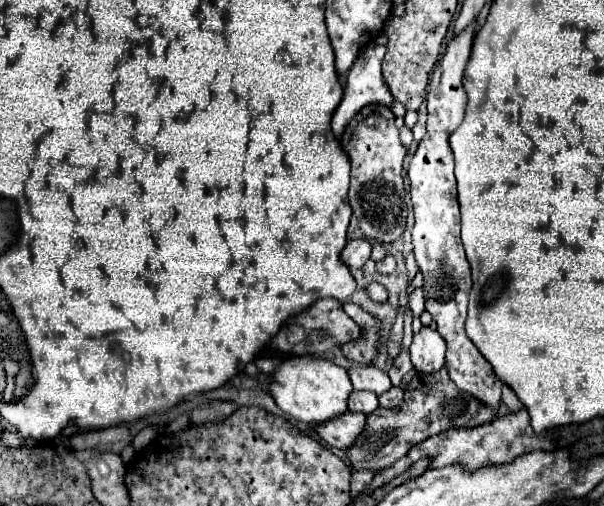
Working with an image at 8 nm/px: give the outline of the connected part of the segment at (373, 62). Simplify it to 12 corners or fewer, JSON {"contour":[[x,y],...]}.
{"contour":[[384,45],[362,49],[348,73],[332,131],[342,135],[366,105],[390,107],[382,79]]}

